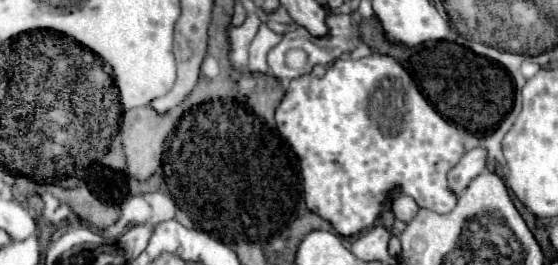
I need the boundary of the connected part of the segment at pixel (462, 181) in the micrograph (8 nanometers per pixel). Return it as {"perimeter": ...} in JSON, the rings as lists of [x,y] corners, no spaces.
{"perimeter":[[[476,147],[476,149],[466,151],[464,157],[460,159],[460,163],[448,173],[450,189],[454,193],[462,191],[484,169],[486,169],[486,151],[482,151],[482,147]]]}

